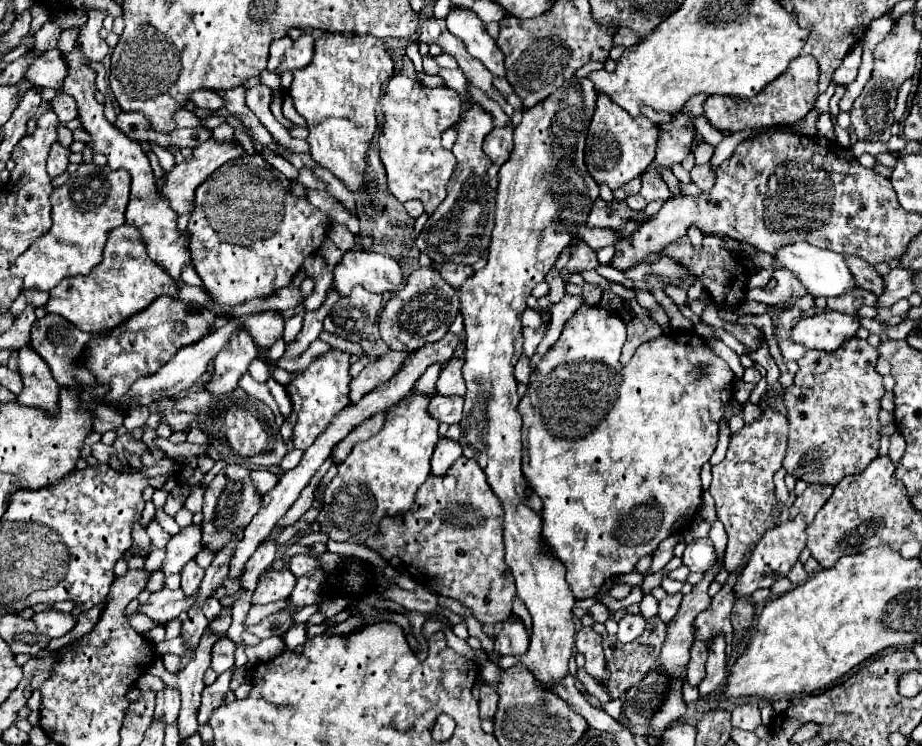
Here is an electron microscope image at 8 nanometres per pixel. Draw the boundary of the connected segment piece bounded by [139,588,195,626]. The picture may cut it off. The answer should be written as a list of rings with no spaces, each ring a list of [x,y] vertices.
[[[163,588],[155,594],[149,596],[149,600],[139,608],[141,614],[149,616],[155,624],[167,624],[171,620],[175,620],[181,612],[187,612],[189,604],[193,604],[195,596],[191,600],[185,600],[185,596],[181,596],[181,590],[169,590]]]

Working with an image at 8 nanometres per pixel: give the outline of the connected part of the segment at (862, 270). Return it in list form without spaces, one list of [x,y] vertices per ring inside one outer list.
[[[845,256],[845,262],[849,264],[849,270],[853,272],[855,282],[857,282],[859,288],[865,288],[865,290],[869,290],[877,296],[883,294],[885,282],[871,264],[865,264],[863,260],[857,260],[857,258],[851,258],[851,256]]]

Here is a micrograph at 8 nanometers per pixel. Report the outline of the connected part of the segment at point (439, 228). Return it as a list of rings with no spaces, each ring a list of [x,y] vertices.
[[[467,90],[467,96],[469,96],[469,104],[471,104],[471,110],[467,110],[455,124],[453,124],[453,130],[457,132],[457,142],[453,146],[453,154],[457,158],[457,166],[455,166],[455,172],[453,172],[453,178],[449,182],[449,188],[447,188],[447,198],[439,204],[439,208],[435,210],[435,214],[427,220],[423,232],[417,236],[417,248],[427,254],[433,262],[459,262],[459,264],[475,264],[479,258],[485,256],[487,252],[487,244],[489,244],[489,238],[491,238],[491,230],[493,230],[493,200],[495,200],[495,192],[489,188],[487,184],[487,168],[491,166],[491,160],[485,156],[481,144],[485,140],[485,136],[493,130],[493,122],[491,122],[491,114],[485,112],[469,94]]]

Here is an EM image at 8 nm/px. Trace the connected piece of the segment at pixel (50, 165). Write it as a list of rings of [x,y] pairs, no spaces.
[[[55,142],[55,144],[51,146],[49,158],[47,158],[47,172],[49,172],[51,178],[61,176],[61,174],[65,172],[65,168],[67,168],[67,164],[69,164],[67,156],[69,156],[69,150],[67,150],[65,146],[61,146],[59,142]]]

